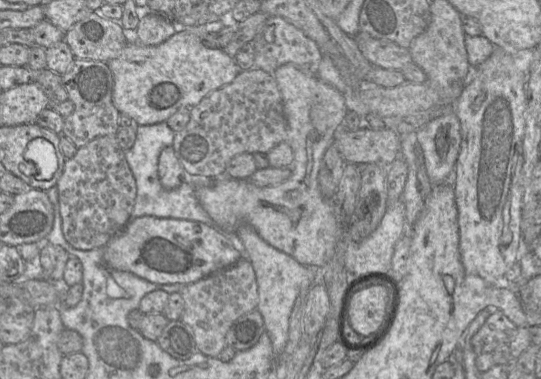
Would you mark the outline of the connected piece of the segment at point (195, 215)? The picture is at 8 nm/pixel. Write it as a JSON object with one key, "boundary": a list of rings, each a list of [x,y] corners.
{"boundary":[[[166,122],[153,125],[136,126],[136,140],[132,148],[125,152],[126,161],[134,176],[137,194],[134,206],[130,215],[130,220],[143,216],[153,216],[157,218],[181,219],[204,223],[227,239],[233,242],[236,249],[241,250],[241,241],[236,233],[229,233],[217,226],[199,204],[195,196],[195,188],[188,182],[182,182],[175,189],[166,190],[160,183],[158,175],[158,160],[162,150],[172,146],[175,132],[172,131]]]}

